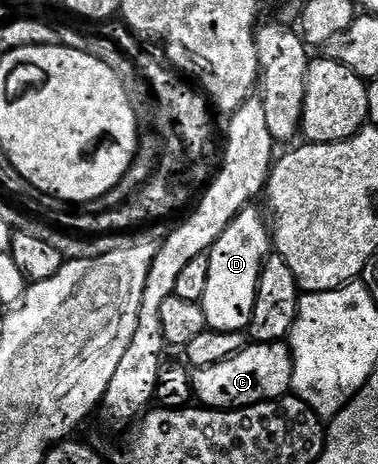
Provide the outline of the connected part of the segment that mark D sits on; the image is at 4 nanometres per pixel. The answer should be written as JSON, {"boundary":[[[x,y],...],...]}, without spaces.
{"boundary":[[[255,207],[243,208],[208,252],[208,285],[204,285],[204,297],[200,302],[209,330],[246,331],[252,321],[262,266],[272,253],[271,228]]]}

